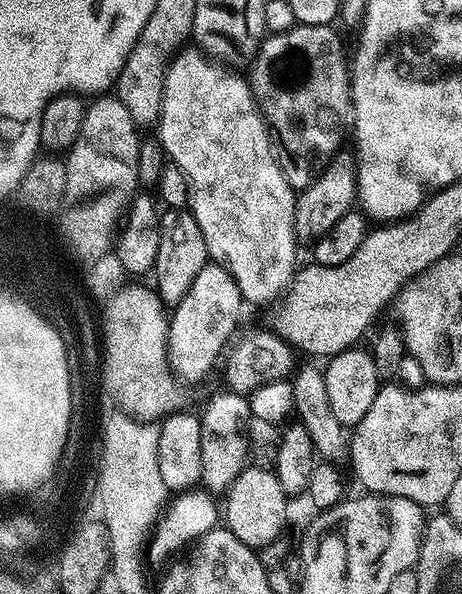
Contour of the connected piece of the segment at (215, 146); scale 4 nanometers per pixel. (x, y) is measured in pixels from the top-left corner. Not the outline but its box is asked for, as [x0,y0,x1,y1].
[159,47,298,301]

